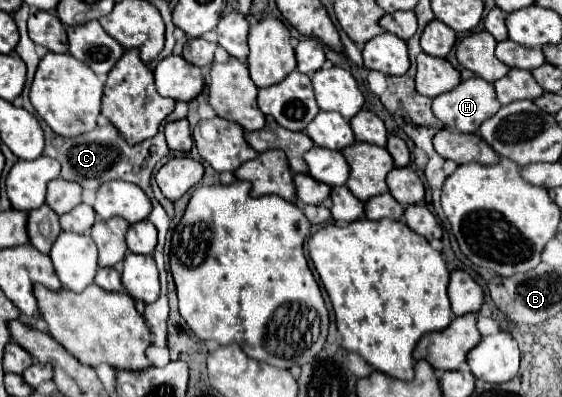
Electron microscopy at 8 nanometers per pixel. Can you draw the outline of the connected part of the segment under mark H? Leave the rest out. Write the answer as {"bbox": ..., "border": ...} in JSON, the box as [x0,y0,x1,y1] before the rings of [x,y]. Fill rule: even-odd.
{"bbox":[432,77,500,133],"border":[[[470,77],[432,101],[432,113],[446,127],[460,133],[478,133],[478,127],[500,107],[492,83],[482,77]]]}

